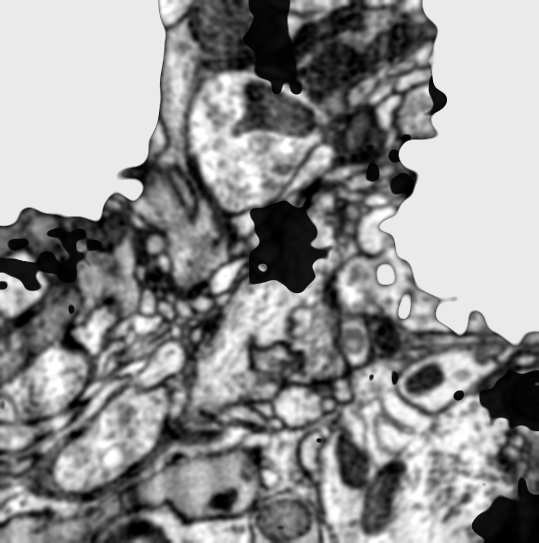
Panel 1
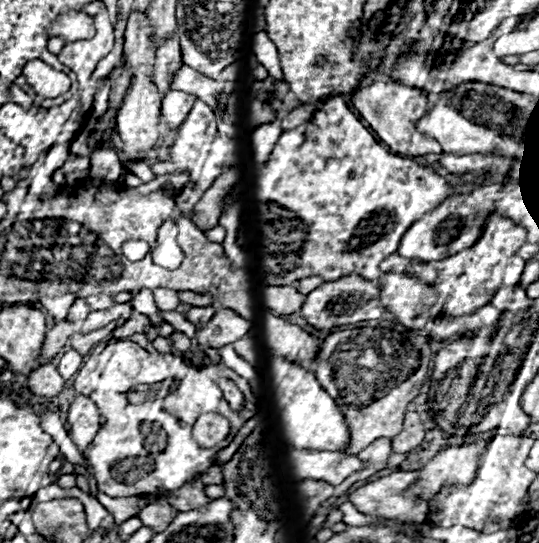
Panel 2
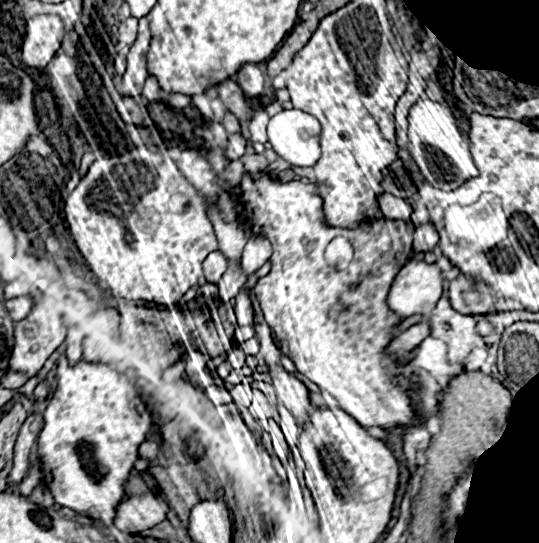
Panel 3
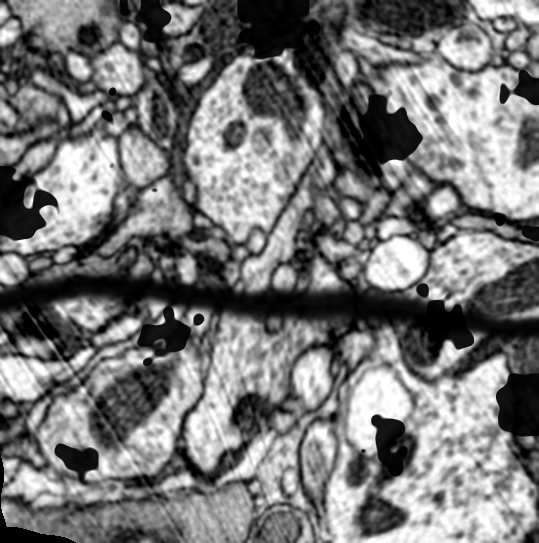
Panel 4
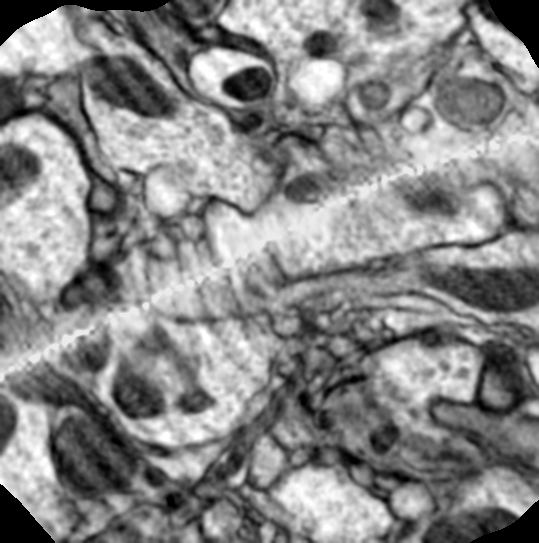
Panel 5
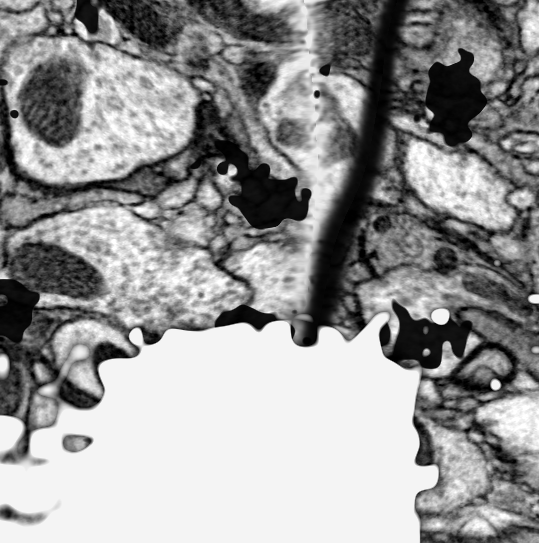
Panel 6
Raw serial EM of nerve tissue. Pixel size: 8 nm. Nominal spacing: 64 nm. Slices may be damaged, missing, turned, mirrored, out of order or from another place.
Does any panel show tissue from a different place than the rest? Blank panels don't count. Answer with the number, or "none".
2

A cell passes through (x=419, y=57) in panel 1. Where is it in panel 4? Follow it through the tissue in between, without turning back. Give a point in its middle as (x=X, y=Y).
(x=422, y=44)

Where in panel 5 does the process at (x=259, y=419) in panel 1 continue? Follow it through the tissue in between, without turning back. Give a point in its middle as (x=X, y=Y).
(x=372, y=143)

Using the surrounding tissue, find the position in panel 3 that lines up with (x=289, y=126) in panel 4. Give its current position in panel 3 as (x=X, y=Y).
(x=150, y=188)

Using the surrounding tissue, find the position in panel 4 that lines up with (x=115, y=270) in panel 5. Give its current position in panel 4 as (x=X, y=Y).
(x=365, y=164)

